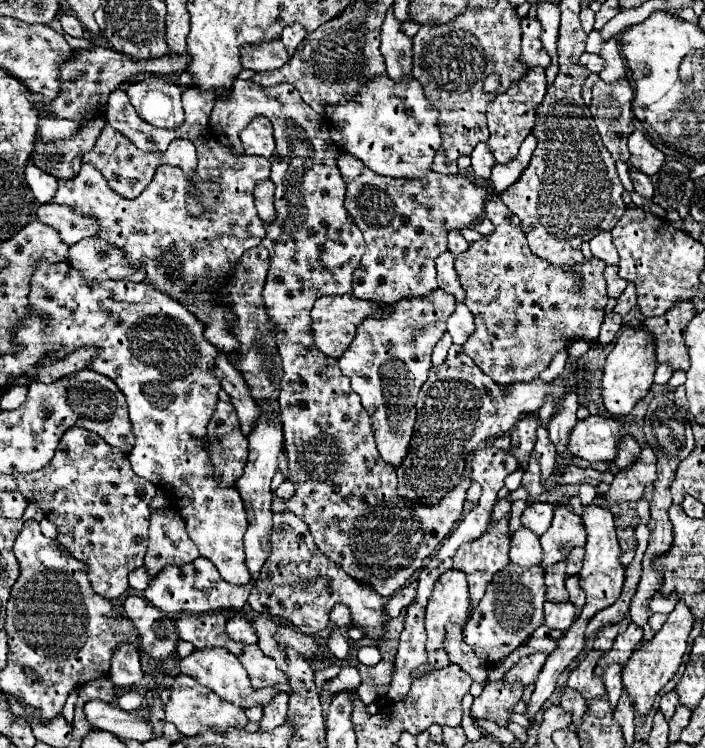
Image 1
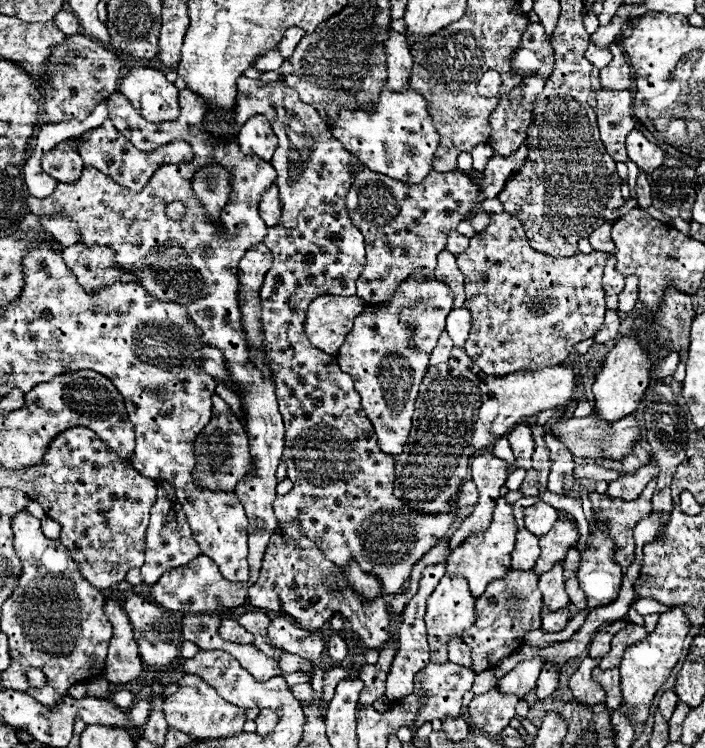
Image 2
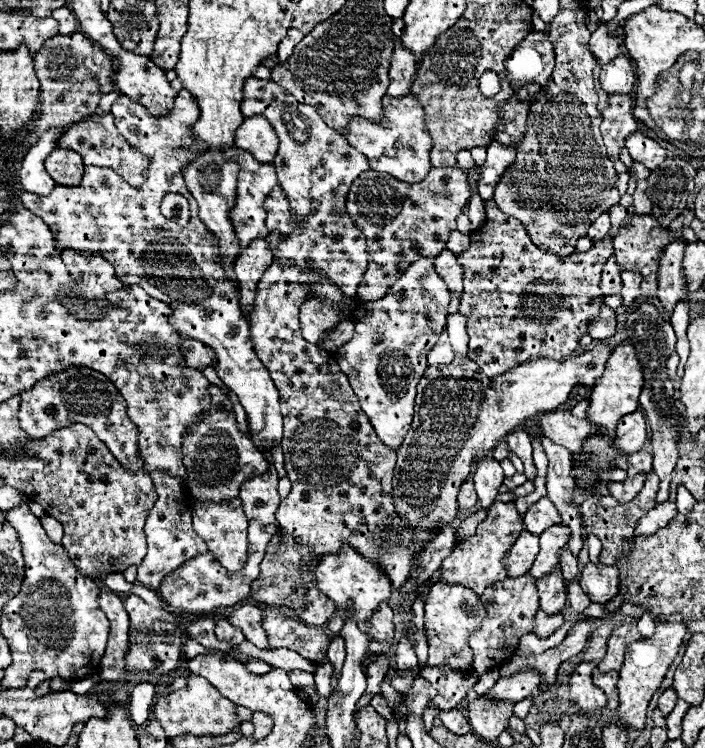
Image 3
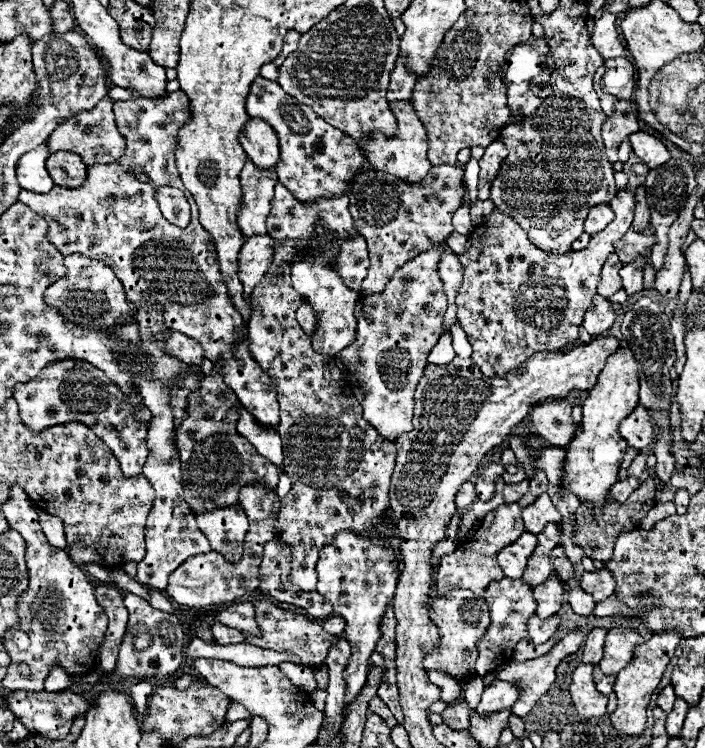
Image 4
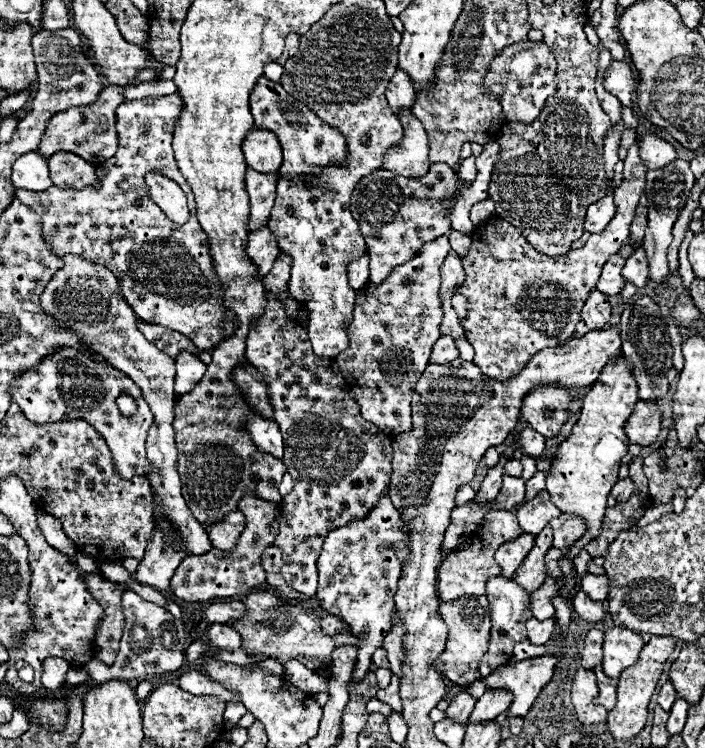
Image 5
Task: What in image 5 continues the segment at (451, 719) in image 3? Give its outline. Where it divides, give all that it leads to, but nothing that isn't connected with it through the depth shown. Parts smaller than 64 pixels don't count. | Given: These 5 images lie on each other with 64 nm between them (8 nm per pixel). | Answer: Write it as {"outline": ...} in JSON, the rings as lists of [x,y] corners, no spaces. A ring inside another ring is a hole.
{"outline":[[[458,692],[450,700],[450,706],[446,710],[446,716],[452,718],[452,720],[456,720],[458,724],[466,724],[472,708],[474,708],[474,698],[468,692]]]}

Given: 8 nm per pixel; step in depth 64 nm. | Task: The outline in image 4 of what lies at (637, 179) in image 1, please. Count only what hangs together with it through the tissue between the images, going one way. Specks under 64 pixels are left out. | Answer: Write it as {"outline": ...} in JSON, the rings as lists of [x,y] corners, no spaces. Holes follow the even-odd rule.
{"outline":[[[642,186],[636,190],[636,208],[634,208],[632,228],[644,228],[648,220],[650,220],[650,208],[646,204],[646,194],[644,194],[644,186]]]}

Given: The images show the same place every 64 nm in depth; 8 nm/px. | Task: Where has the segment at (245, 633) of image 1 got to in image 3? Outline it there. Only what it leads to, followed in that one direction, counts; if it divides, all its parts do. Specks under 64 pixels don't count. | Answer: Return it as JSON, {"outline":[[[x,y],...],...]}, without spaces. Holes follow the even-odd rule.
{"outline":[[[220,620],[220,622],[216,624],[216,636],[218,636],[220,640],[234,642],[234,644],[242,644],[242,642],[246,642],[244,632],[242,632],[240,628],[228,624],[228,620]]]}

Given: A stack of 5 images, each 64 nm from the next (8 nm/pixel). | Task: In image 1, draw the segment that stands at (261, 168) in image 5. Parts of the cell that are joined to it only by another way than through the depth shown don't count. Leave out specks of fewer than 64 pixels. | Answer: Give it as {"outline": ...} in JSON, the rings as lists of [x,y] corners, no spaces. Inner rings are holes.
{"outline":[[[264,116],[252,118],[252,122],[240,132],[240,140],[244,144],[244,152],[248,156],[264,156],[270,158],[274,152],[272,124]]]}

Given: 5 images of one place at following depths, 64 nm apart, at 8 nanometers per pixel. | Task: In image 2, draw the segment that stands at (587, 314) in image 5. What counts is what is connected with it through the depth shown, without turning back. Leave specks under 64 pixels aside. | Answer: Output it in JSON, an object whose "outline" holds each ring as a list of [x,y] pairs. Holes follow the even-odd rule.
{"outline":[[[606,310],[606,320],[604,320],[604,326],[598,330],[598,334],[594,336],[594,342],[598,344],[604,344],[608,340],[614,340],[616,334],[618,334],[618,328],[620,328],[620,318],[616,314],[616,310]]]}

